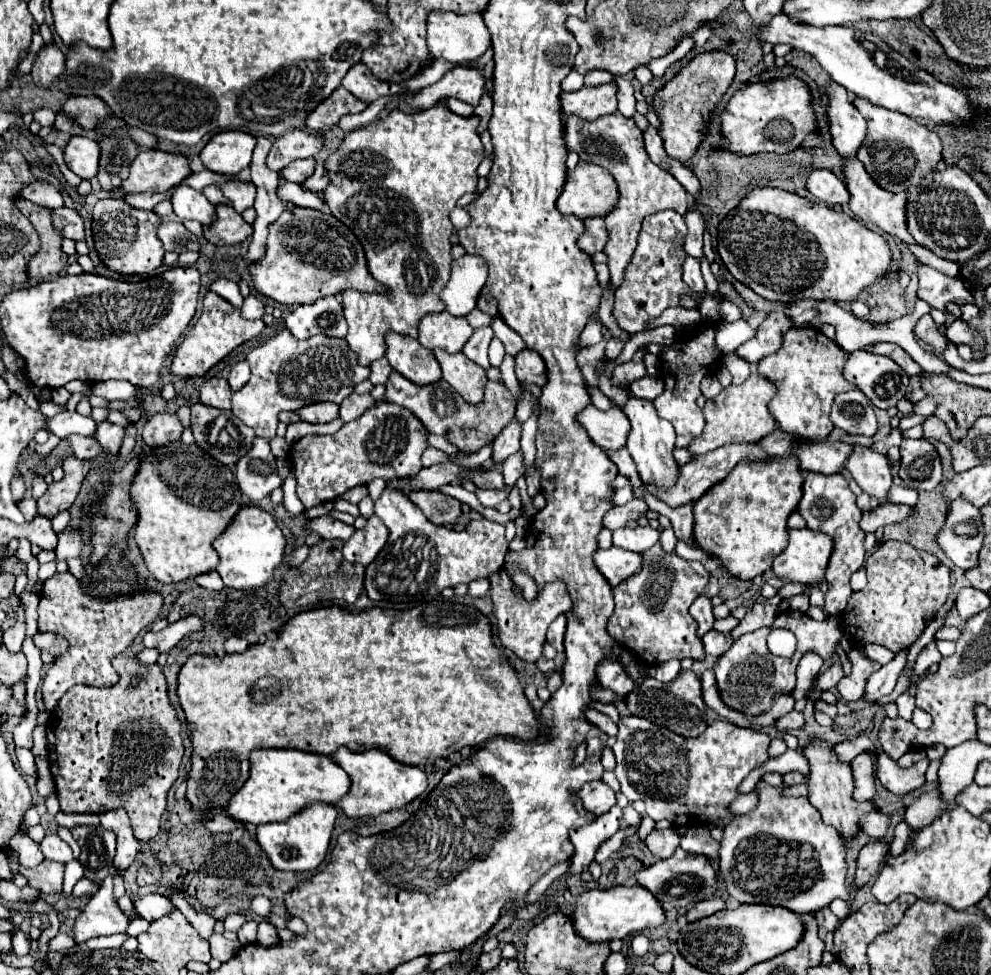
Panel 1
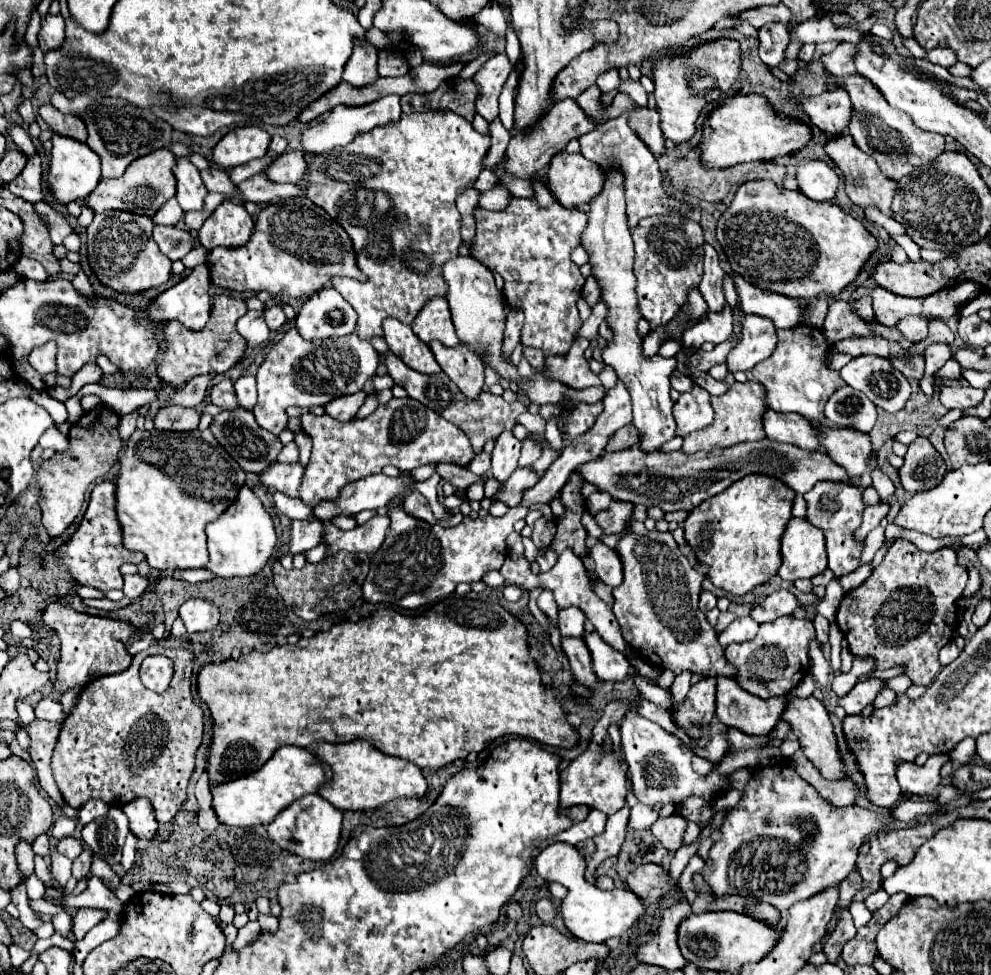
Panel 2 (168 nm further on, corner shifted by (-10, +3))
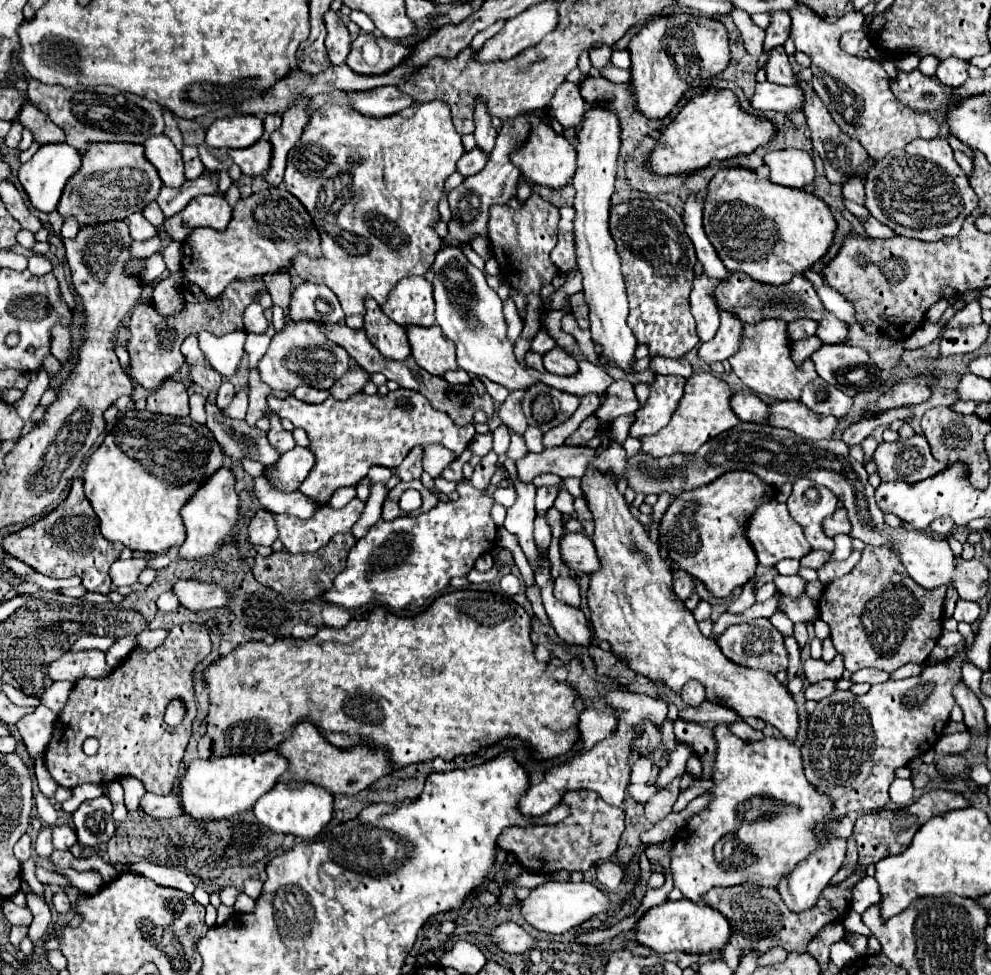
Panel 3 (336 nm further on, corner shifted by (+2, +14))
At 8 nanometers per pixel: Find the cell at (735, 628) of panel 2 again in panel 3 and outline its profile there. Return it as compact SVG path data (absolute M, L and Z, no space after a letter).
M748 582L746 586L742 586L740 594L732 598L732 604L728 606L730 614L740 614L744 610L748 610L754 604L754 584Z

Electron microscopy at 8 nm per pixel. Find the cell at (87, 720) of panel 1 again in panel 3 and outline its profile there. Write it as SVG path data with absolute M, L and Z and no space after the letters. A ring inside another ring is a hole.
M180 624L174 626L166 640L154 648L154 650L132 650L126 660L112 670L110 674L102 678L82 678L74 684L74 690L64 706L64 710L58 714L56 728L52 734L52 740L44 752L44 762L52 778L58 786L64 788L76 788L80 784L112 784L120 778L132 776L138 778L146 792L168 796L180 776L180 764L184 750L188 746L190 734L192 734L192 720L196 716L196 702L194 702L194 686L192 686L192 670L198 662L202 662L212 650L208 628L200 624ZM170 700L182 700L186 706L186 718L178 728L172 728L164 722L164 710ZM86 738L96 738L100 742L100 750L96 756L86 756L82 750L82 744Z

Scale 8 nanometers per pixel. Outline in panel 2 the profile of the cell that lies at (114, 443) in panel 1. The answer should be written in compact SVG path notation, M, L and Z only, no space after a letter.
M136 429L132 433L132 437L128 439L126 443L126 451L124 455L120 457L120 471L114 479L116 483L116 517L118 517L118 523L122 527L122 543L126 549L132 549L132 551L140 551L144 553L146 561L150 567L154 569L160 569L160 571L178 571L178 569L196 569L196 567L204 567L208 563L208 549L206 549L206 533L204 533L204 527L208 521L214 521L218 519L226 507L230 505L230 501L236 499L238 495L238 489L244 485L244 471L240 469L240 465L224 451L224 447L220 447L220 443L214 439L212 431L206 429L206 431L182 431L182 433L176 433L176 431L158 431L158 429L152 429L152 431L146 431L146 429Z

